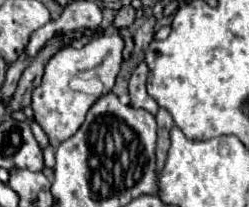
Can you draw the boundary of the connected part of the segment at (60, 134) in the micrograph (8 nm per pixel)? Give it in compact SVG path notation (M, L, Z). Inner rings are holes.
M96 34L86 46L82 48L60 48L46 64L44 68L44 78L40 82L38 88L34 88L32 92L32 110L34 110L34 122L38 122L42 126L42 130L48 136L50 146L56 150L60 146L60 142L64 142L66 138L74 136L78 132L78 128L82 126L90 106L104 94L108 94L116 82L116 76L120 72L120 64L122 64L122 36L120 34ZM98 78L98 96L88 92L82 82L94 80Z

